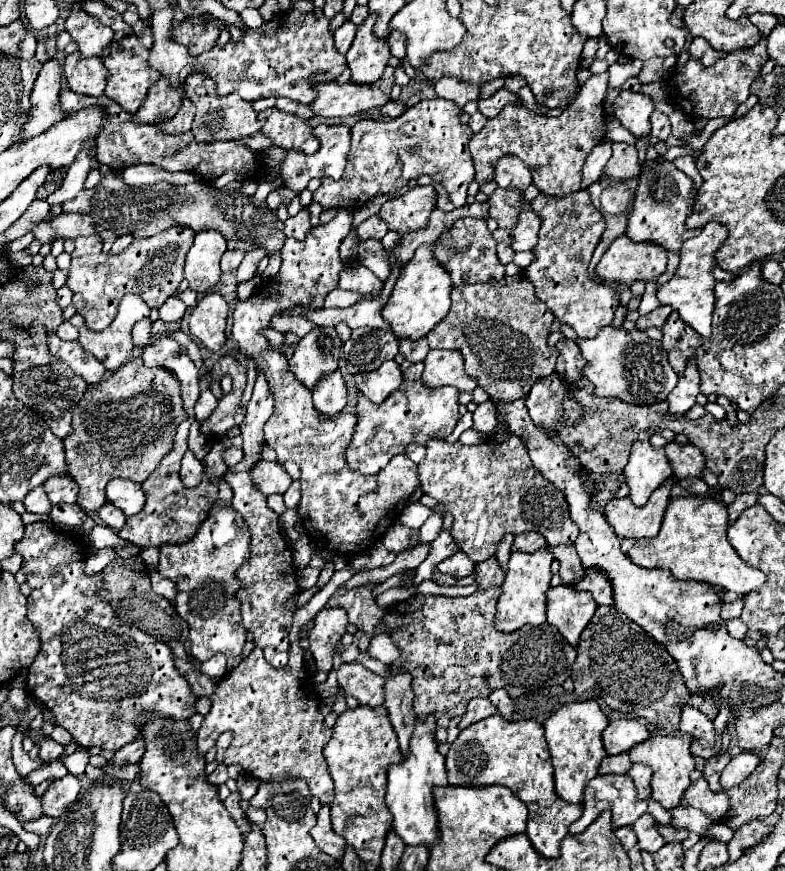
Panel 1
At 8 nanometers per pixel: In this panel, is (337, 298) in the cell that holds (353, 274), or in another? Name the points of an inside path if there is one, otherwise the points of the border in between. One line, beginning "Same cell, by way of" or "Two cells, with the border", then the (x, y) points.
Two cells, with the border (337, 287), (338, 289), (353, 291), (354, 293), (365, 295), (366, 297)

